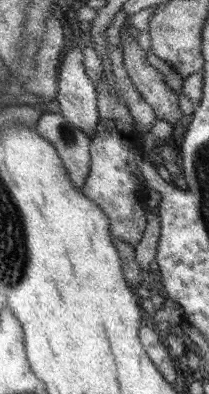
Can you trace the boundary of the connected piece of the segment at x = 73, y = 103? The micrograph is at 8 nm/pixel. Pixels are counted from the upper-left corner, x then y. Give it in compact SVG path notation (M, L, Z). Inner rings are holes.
M74 44L62 57L55 99L64 118L91 137L99 121L98 92L85 72L81 46Z

